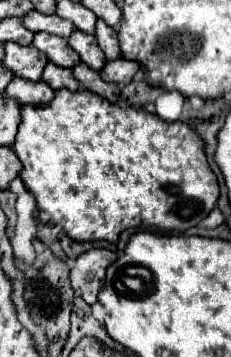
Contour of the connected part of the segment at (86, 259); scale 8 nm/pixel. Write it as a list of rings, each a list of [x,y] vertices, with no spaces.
[[[89,249],[79,255],[71,269],[71,285],[85,299],[85,303],[97,303],[99,289],[103,289],[103,277],[107,267],[117,259],[109,249]]]

